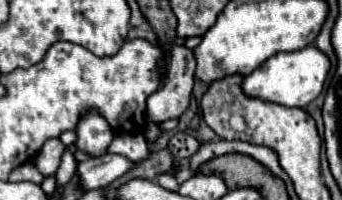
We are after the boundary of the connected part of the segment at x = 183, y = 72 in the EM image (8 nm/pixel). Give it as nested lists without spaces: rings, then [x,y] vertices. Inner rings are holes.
[[[174,45],[170,53],[172,57],[168,77],[164,85],[156,93],[152,93],[146,101],[146,115],[154,123],[178,119],[186,111],[192,95],[194,69],[196,69],[194,53],[184,45]]]

